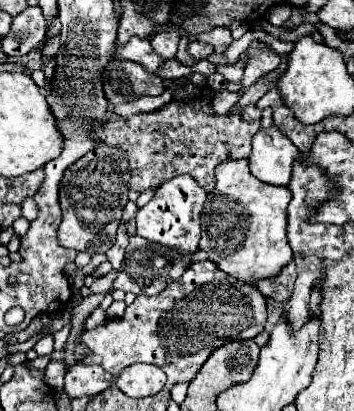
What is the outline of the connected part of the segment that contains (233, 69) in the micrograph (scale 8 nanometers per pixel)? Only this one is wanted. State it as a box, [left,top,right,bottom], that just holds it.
[216,65,243,84]

